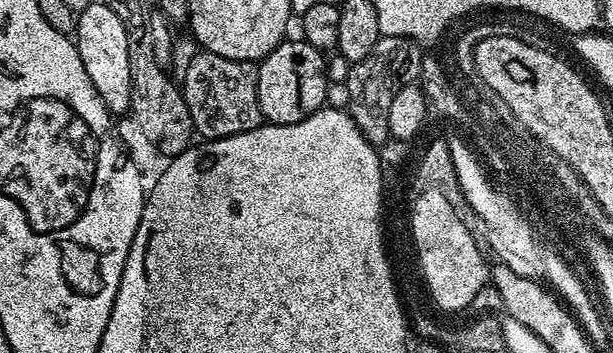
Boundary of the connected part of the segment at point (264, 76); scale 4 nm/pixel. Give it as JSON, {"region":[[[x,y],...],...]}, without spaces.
{"region":[[[284,39],[279,42],[277,48],[268,57],[264,57],[258,62],[259,82],[257,83],[257,95],[259,96],[259,106],[263,112],[264,122],[273,125],[292,125],[301,123],[309,115],[320,112],[324,108],[323,100],[327,97],[327,61],[324,54],[302,39],[290,41]]]}

